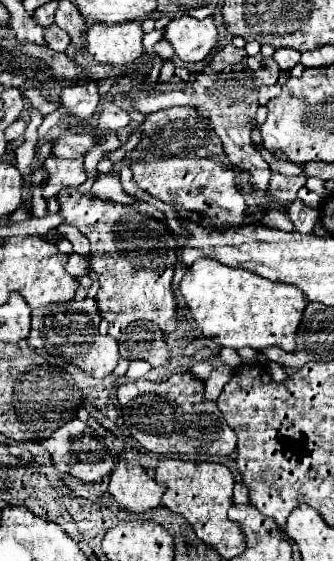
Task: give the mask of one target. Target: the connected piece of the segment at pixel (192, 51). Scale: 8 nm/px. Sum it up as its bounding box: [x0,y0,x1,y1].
[164,16,218,62]

